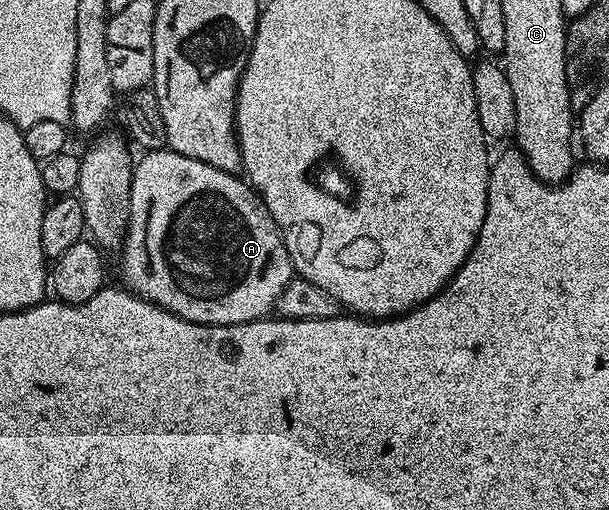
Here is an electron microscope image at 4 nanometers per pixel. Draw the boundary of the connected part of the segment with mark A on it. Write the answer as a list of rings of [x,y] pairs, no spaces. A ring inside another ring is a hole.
[[[150,150],[142,154],[142,157],[137,157],[130,195],[130,221],[126,227],[126,238],[120,249],[121,256],[123,280],[121,283],[129,291],[188,322],[197,324],[247,324],[250,320],[261,320],[269,313],[266,312],[269,308],[271,311],[277,305],[278,299],[296,276],[290,255],[282,241],[282,231],[278,229],[272,214],[264,206],[262,197],[241,175],[216,170],[216,166],[208,166],[196,158],[188,158],[184,154],[176,154],[169,150]]]

